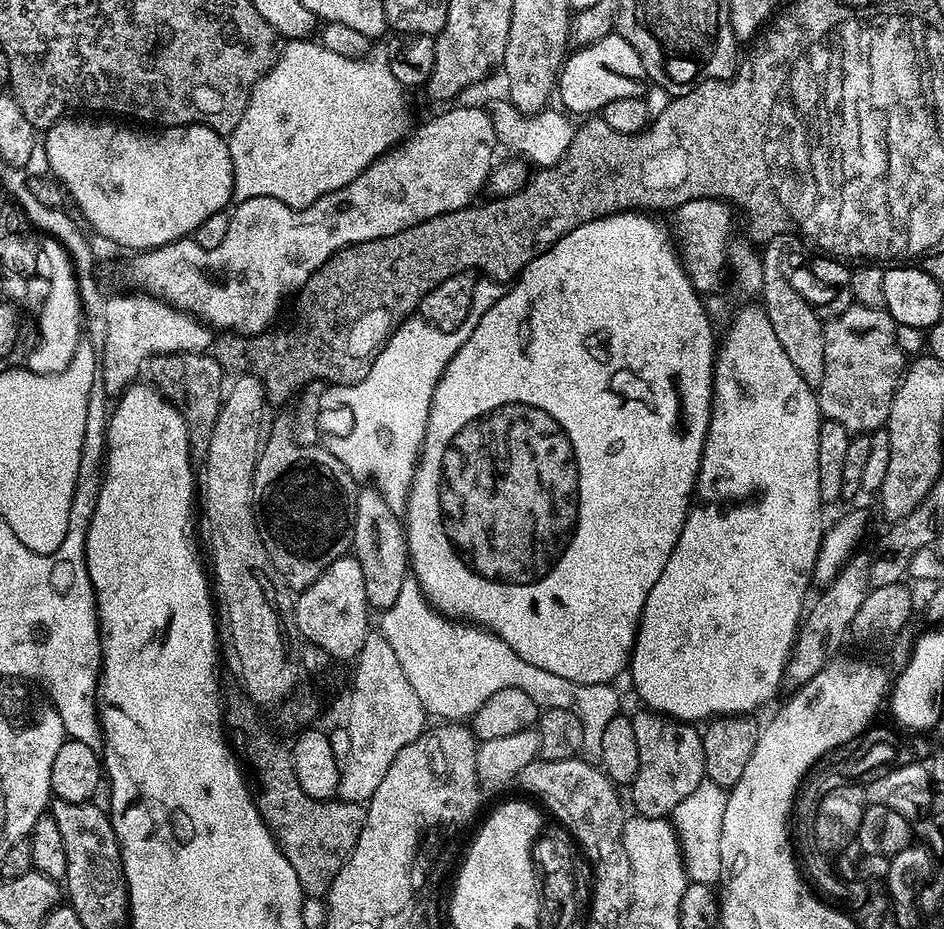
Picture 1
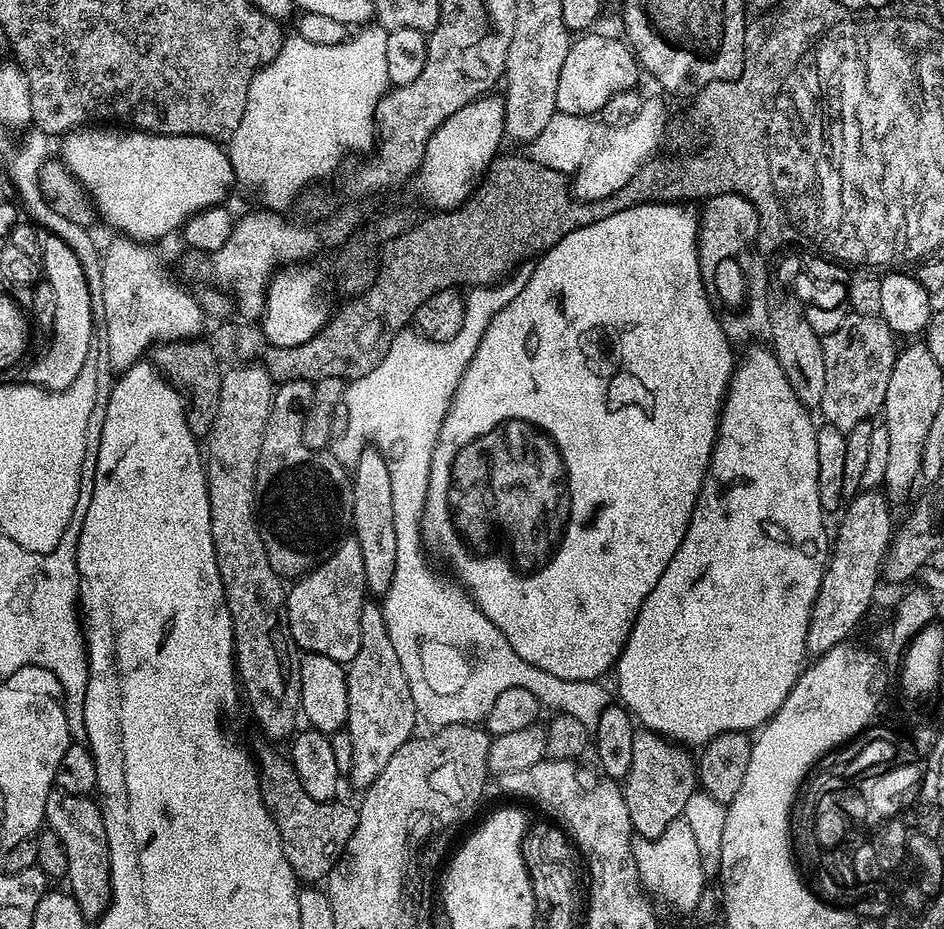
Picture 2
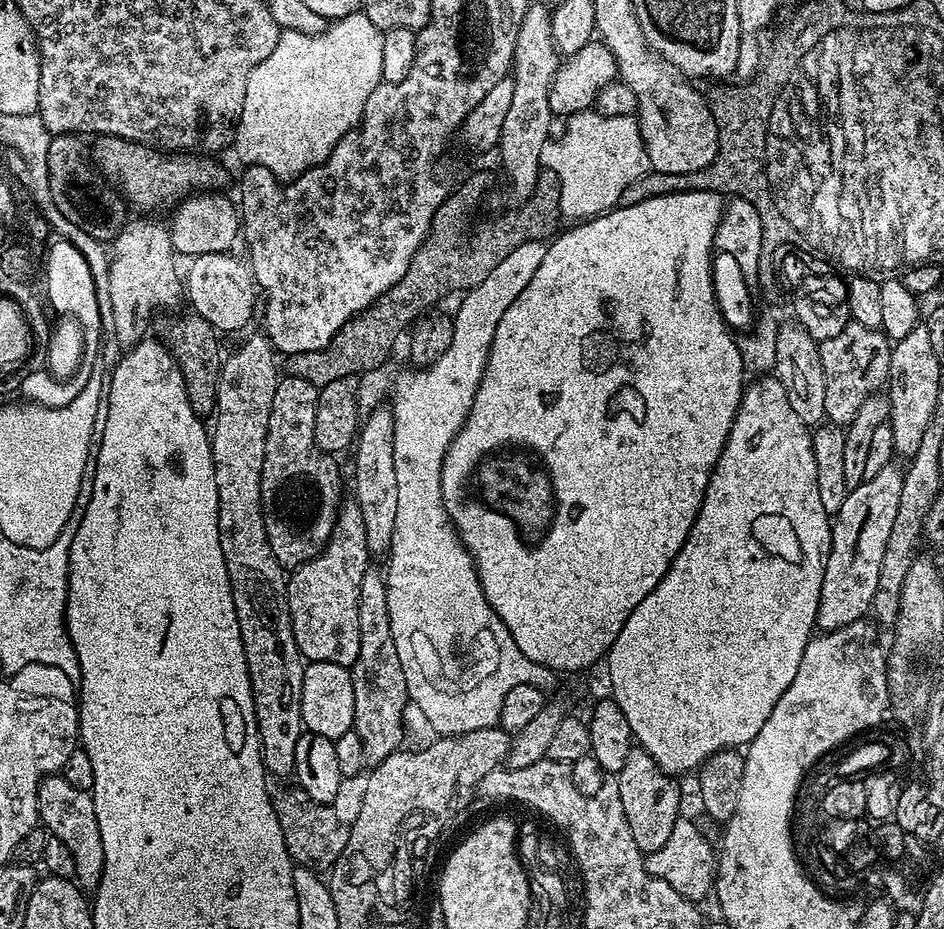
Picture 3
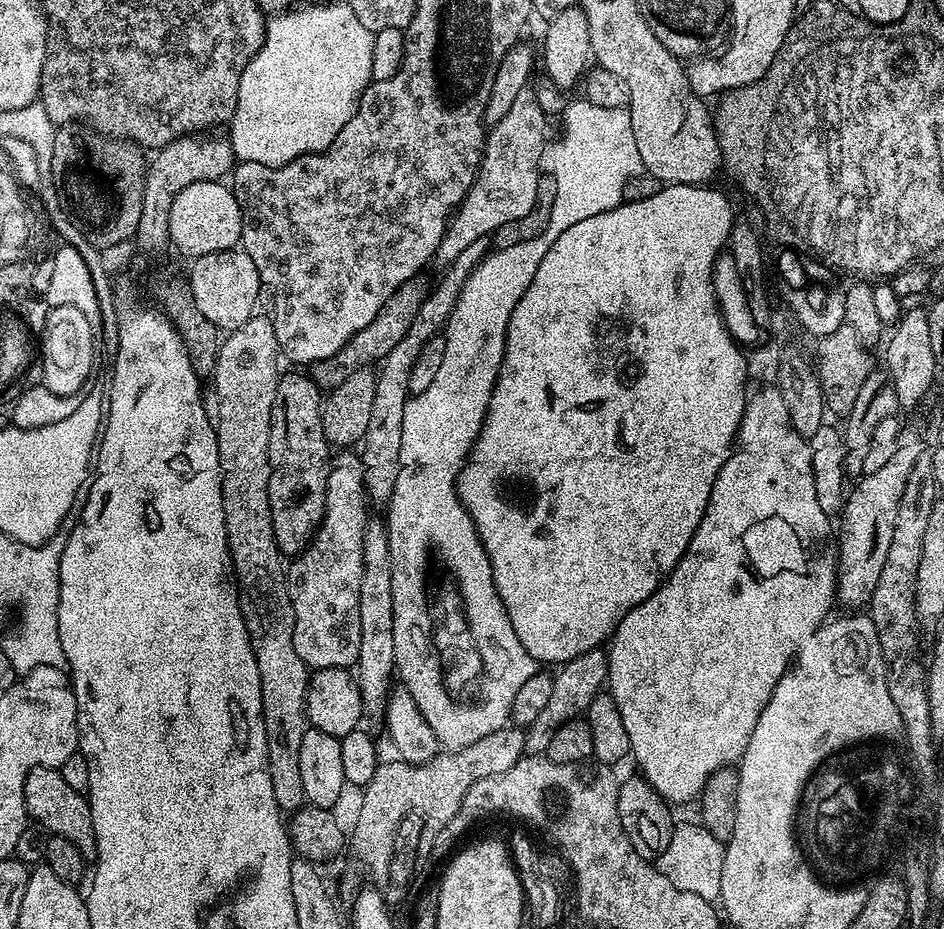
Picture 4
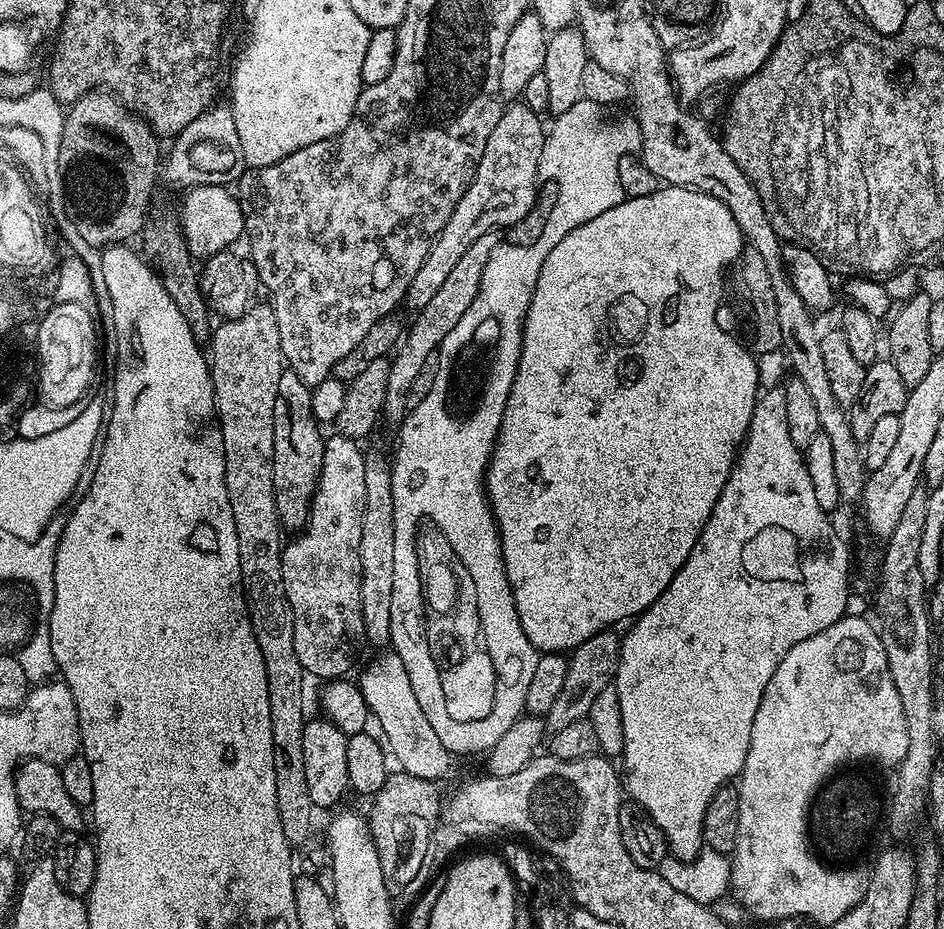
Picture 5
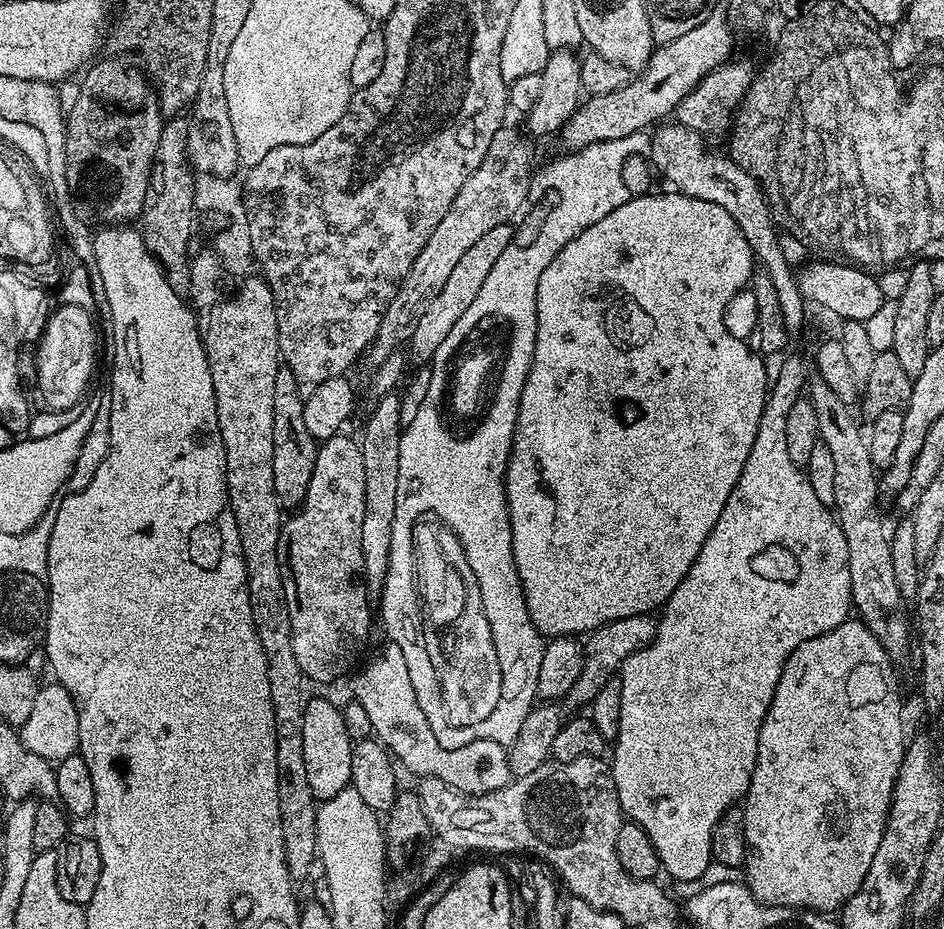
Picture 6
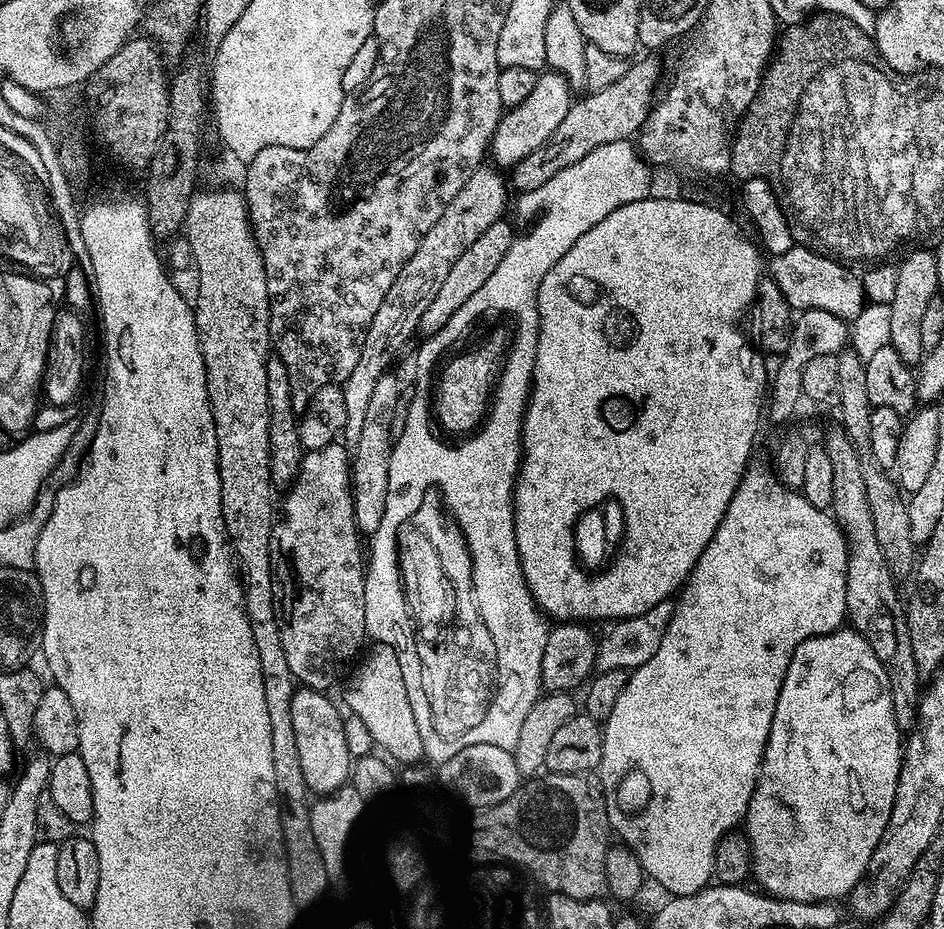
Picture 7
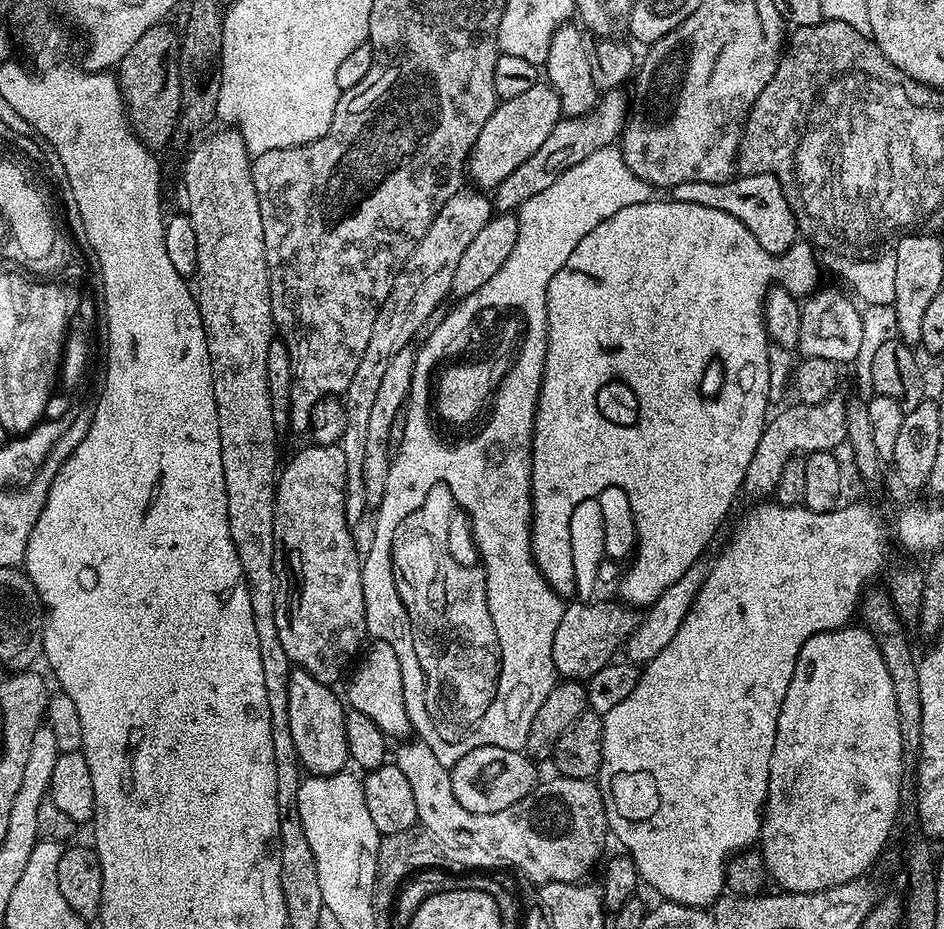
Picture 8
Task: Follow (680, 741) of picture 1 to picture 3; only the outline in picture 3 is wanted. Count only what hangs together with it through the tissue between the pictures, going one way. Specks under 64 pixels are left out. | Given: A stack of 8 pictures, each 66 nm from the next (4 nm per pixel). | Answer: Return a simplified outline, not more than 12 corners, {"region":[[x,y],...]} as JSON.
{"region":[[639,746],[617,775],[630,834],[649,854],[682,816],[680,788]]}

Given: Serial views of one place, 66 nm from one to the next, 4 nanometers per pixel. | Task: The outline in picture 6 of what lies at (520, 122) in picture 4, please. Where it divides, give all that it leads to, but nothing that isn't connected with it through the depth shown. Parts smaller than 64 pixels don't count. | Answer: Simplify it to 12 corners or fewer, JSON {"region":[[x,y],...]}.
{"region":[[500,128],[386,306],[366,353],[407,345],[462,254],[530,200],[531,146]]}

